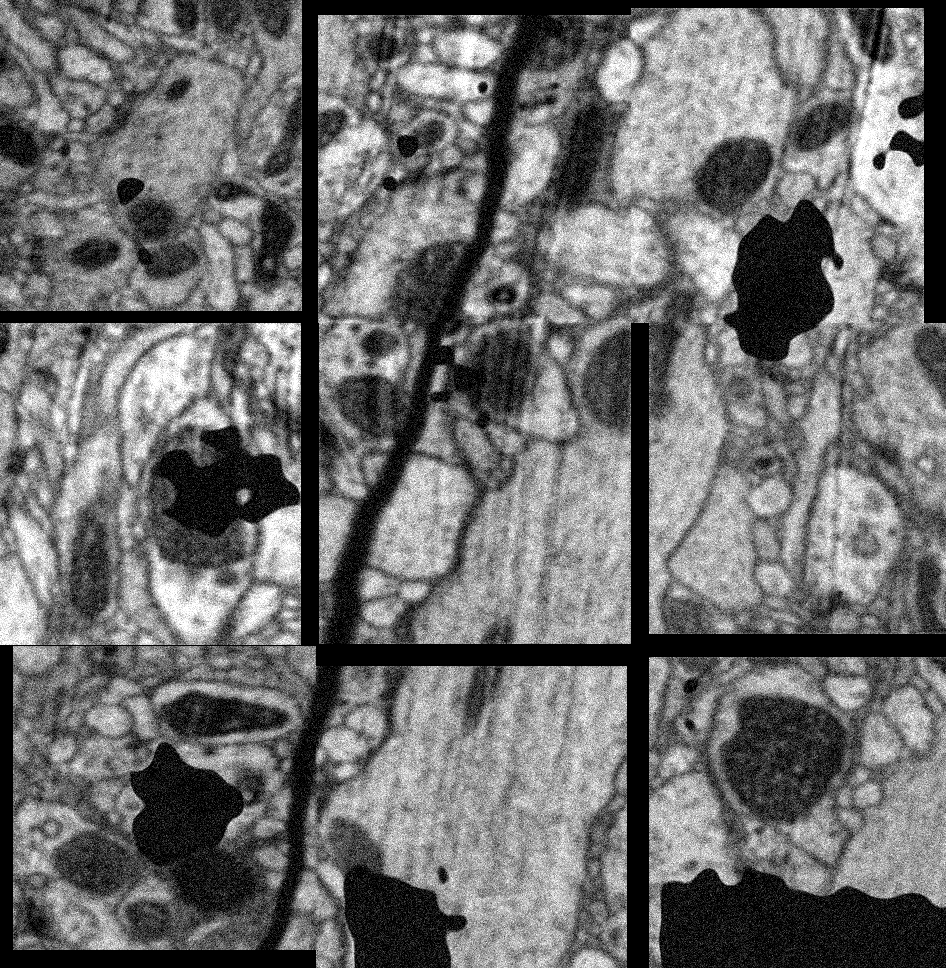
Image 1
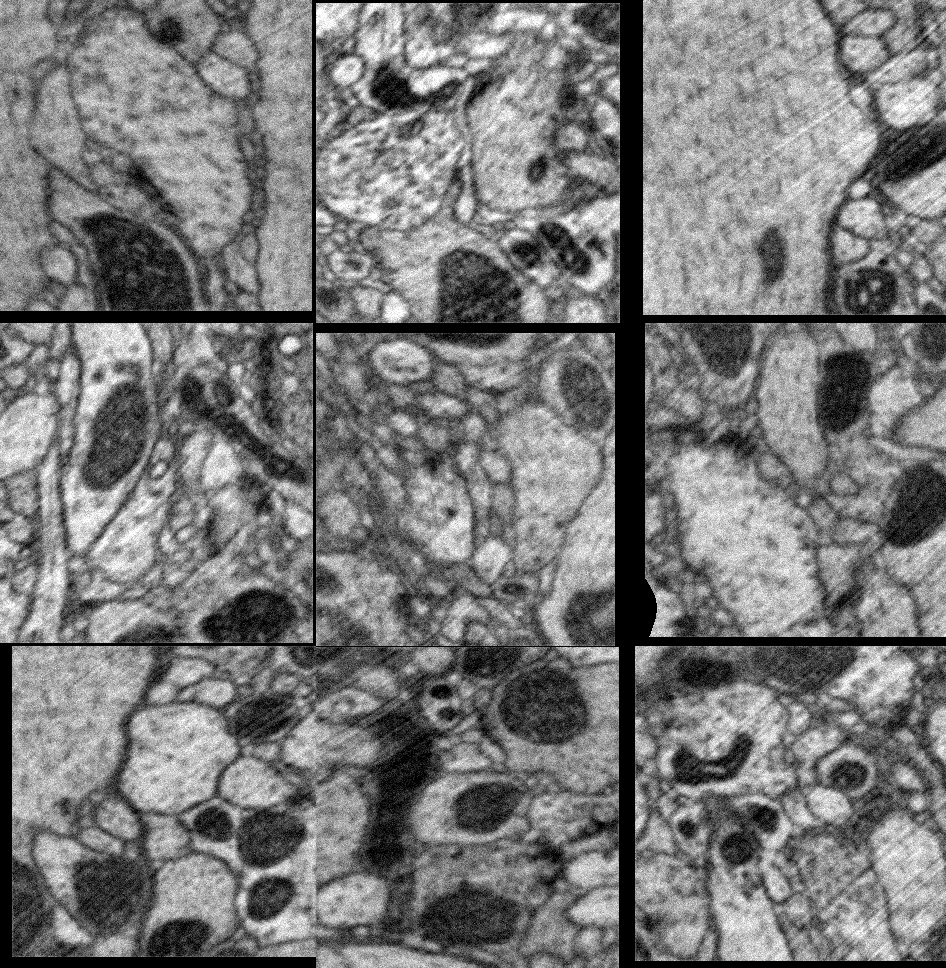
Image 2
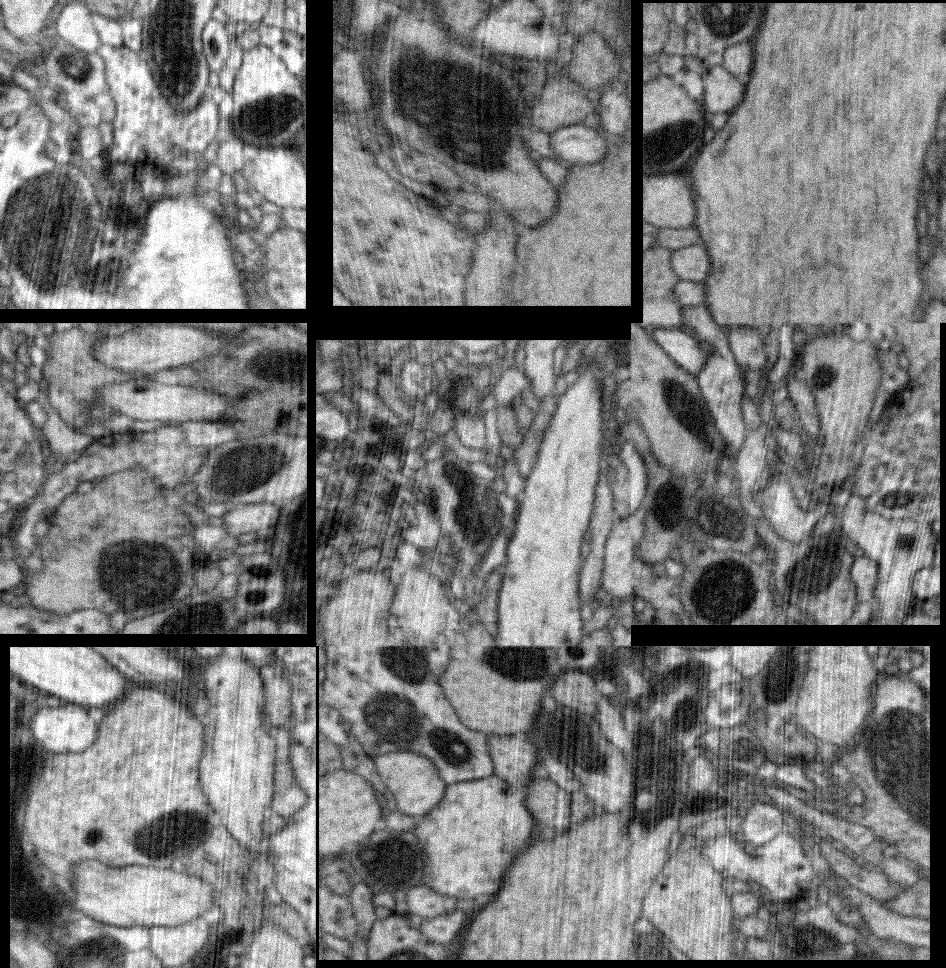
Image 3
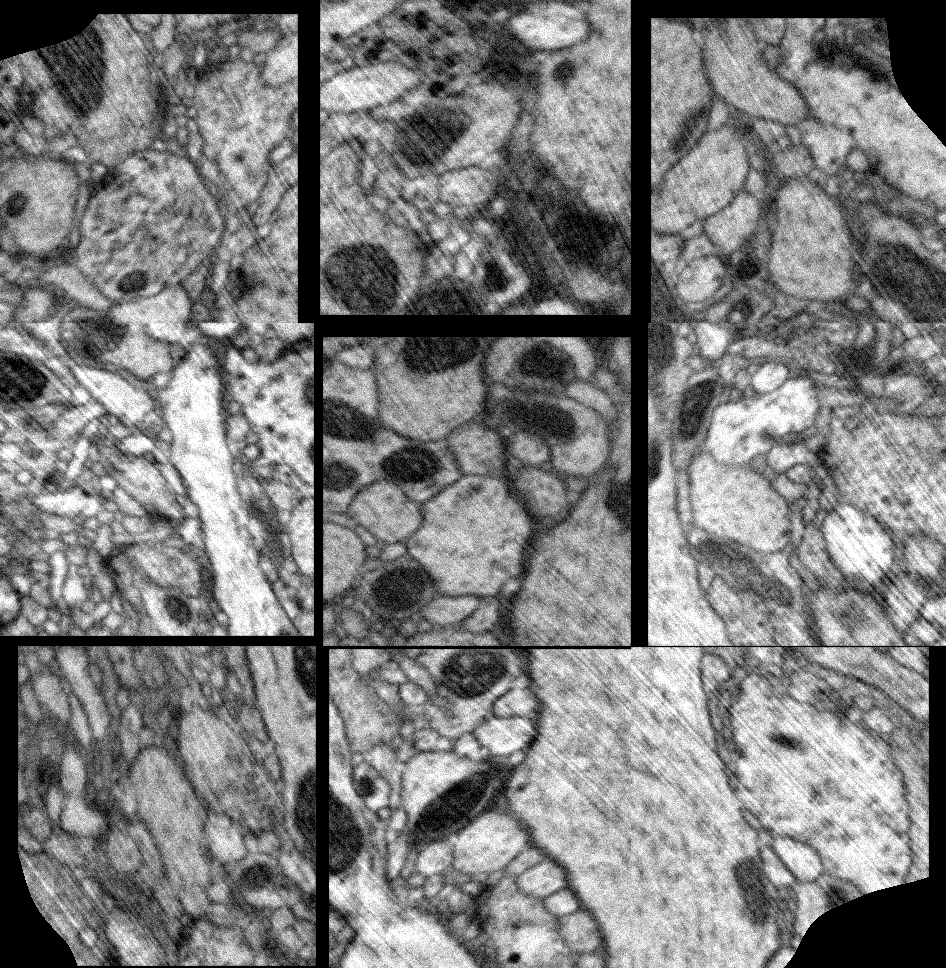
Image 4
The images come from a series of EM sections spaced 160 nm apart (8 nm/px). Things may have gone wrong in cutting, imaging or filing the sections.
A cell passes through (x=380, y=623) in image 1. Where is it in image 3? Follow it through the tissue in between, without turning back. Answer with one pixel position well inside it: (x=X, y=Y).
(x=444, y=929)

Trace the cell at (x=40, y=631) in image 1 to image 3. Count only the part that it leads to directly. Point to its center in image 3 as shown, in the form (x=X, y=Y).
(x=355, y=624)

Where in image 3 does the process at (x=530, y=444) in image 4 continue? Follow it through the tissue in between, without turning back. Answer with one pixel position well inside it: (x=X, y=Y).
(x=559, y=774)

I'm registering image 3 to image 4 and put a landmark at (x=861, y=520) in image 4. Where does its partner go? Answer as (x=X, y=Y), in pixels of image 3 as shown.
(x=544, y=32)

